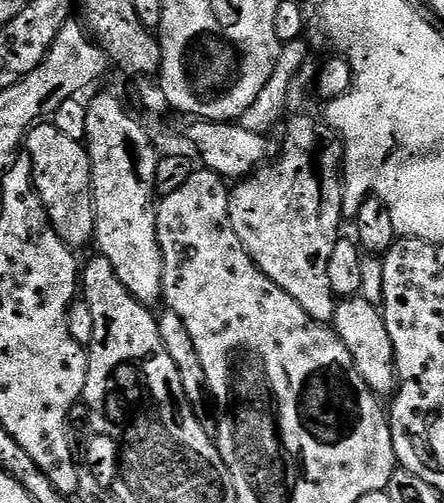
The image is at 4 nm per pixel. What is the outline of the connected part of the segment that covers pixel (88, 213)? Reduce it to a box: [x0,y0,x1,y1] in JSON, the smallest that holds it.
[25,124,95,248]

